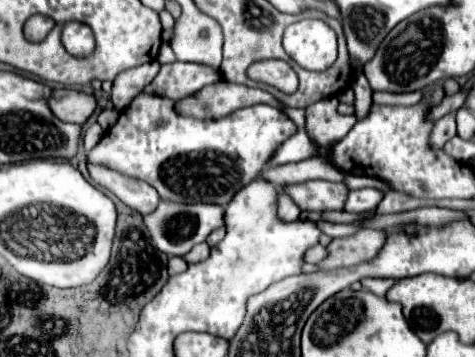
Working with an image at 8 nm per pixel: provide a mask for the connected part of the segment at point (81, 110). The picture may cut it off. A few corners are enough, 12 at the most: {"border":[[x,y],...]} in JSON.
{"border":[[53,90],[51,112],[65,122],[83,124],[95,98],[77,90]]}

